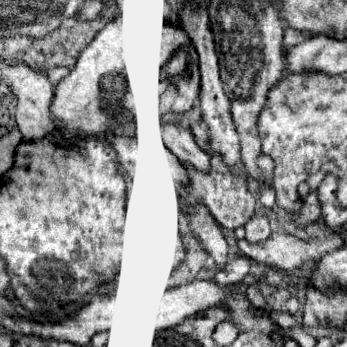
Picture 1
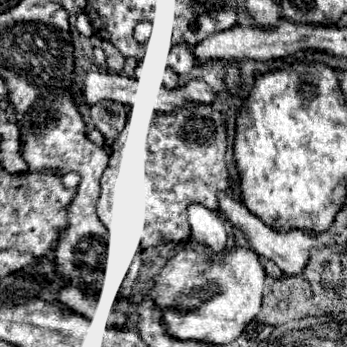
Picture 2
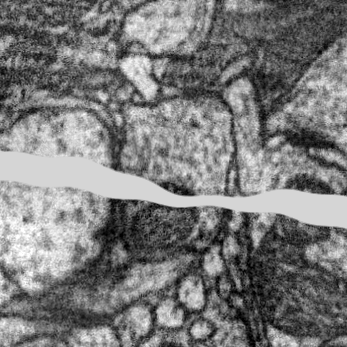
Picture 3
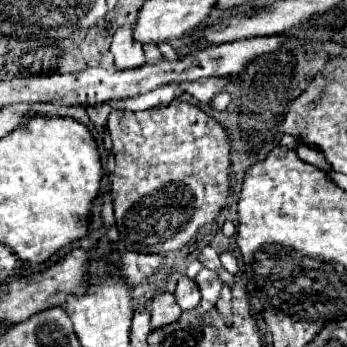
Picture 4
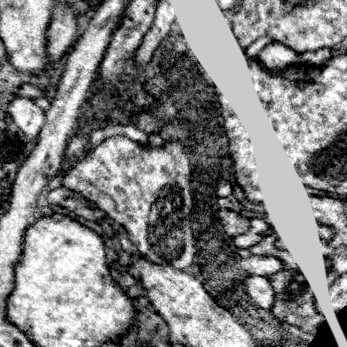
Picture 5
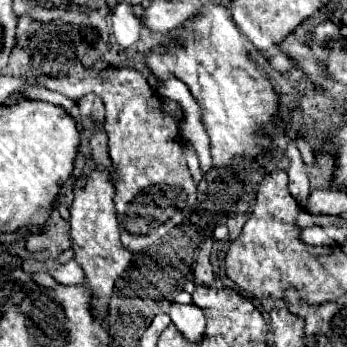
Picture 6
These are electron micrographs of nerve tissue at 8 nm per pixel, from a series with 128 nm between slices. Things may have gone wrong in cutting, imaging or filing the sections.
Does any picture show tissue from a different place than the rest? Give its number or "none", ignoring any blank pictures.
none

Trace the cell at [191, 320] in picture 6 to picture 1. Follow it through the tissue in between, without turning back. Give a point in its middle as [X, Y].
[203, 226]

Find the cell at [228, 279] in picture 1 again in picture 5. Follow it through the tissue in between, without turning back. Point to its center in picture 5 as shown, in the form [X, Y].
[259, 288]

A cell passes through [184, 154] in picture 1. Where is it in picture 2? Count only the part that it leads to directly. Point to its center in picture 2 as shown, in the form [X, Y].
[208, 229]

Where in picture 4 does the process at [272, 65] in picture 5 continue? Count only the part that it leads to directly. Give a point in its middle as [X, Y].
[308, 154]

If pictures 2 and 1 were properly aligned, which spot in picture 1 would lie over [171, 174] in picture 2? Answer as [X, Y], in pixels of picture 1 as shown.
[210, 176]

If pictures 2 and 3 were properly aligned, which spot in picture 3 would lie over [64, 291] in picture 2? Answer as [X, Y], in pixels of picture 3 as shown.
[258, 42]

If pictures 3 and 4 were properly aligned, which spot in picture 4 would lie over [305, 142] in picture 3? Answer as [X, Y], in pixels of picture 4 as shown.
[303, 154]

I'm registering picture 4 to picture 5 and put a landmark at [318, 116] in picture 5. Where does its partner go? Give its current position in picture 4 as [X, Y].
[305, 236]

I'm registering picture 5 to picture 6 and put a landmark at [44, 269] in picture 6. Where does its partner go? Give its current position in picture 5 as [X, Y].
[143, 339]

